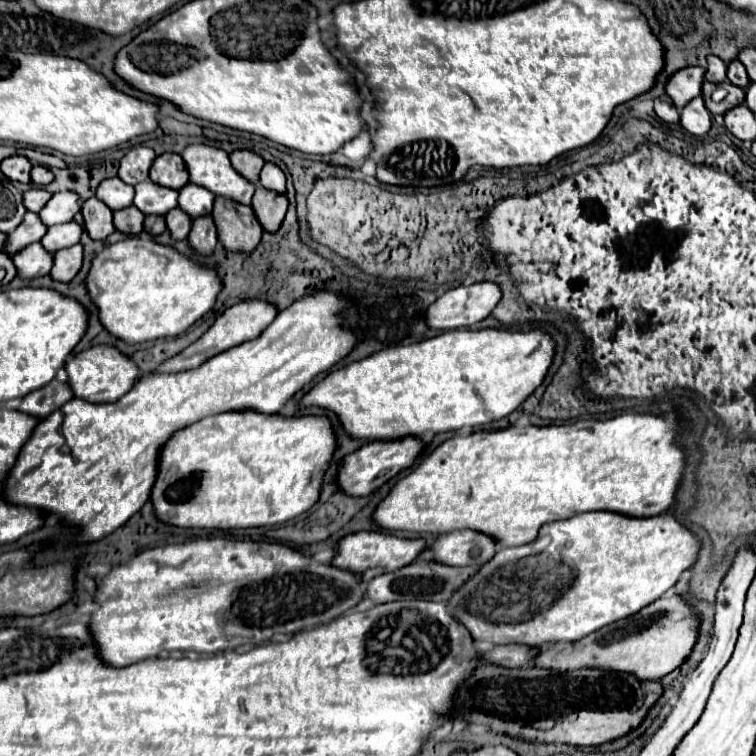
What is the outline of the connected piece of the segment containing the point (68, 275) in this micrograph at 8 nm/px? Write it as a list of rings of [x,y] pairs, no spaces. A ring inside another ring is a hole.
[[[81,244],[59,250],[57,254],[53,254],[53,268],[51,268],[49,276],[59,282],[69,282],[79,272],[81,262],[83,262],[83,246]]]

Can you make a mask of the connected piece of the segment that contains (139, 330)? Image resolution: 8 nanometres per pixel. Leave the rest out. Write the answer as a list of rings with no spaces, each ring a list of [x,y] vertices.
[[[129,236],[117,244],[107,246],[99,252],[89,268],[85,278],[85,288],[91,302],[97,306],[101,326],[115,338],[127,344],[141,344],[147,340],[177,336],[185,332],[193,322],[197,322],[209,308],[213,308],[217,294],[221,292],[221,280],[213,270],[207,270],[187,258],[183,258],[177,250],[169,246],[161,246],[149,238]]]

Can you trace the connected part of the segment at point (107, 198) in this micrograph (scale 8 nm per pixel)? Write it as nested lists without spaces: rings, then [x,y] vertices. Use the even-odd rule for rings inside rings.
[[[109,178],[103,180],[97,188],[97,198],[101,202],[105,202],[111,210],[121,210],[131,206],[133,202],[133,188],[129,184],[125,184],[119,178]]]

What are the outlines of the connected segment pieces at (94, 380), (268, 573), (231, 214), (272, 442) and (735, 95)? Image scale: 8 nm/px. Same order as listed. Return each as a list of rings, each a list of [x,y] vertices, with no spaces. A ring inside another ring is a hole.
[[[93,346],[71,356],[65,362],[65,372],[73,396],[91,404],[115,402],[117,398],[127,394],[135,386],[135,380],[139,378],[137,366],[127,356],[119,354],[119,350],[115,350],[113,346]]]
[[[209,538],[147,548],[129,562],[111,568],[111,572],[97,582],[93,602],[99,608],[91,612],[89,632],[97,656],[101,656],[107,666],[123,668],[145,658],[155,658],[163,650],[215,654],[245,642],[265,642],[275,634],[295,634],[301,628],[313,628],[339,618],[361,600],[363,584],[359,576],[333,568],[331,564],[313,562],[285,544]]]
[[[217,196],[211,216],[217,226],[217,238],[227,252],[249,254],[257,248],[263,228],[249,206]]]
[[[225,412],[217,416],[203,418],[187,428],[181,428],[175,432],[163,446],[161,446],[161,460],[157,460],[157,480],[153,484],[153,494],[151,494],[151,504],[155,508],[155,518],[163,524],[179,526],[179,528],[255,528],[255,526],[275,526],[283,524],[291,518],[297,518],[299,514],[307,512],[319,498],[321,490],[321,478],[323,472],[327,470],[327,462],[331,460],[335,452],[335,434],[331,428],[331,422],[325,416],[303,416],[303,418],[285,418],[277,414],[257,414],[257,412]],[[169,468],[175,470],[175,474],[169,478]]]
[[[703,84],[703,100],[705,100],[705,106],[709,108],[709,112],[713,114],[713,116],[717,116],[717,114],[725,114],[729,108],[735,108],[737,104],[741,104],[743,100],[745,100],[745,90],[741,90],[741,88],[737,88],[737,86],[733,86],[733,84],[723,84],[723,88],[727,88],[727,96],[717,104],[717,102],[713,102],[711,98],[709,98],[709,92],[707,92],[707,84]]]

